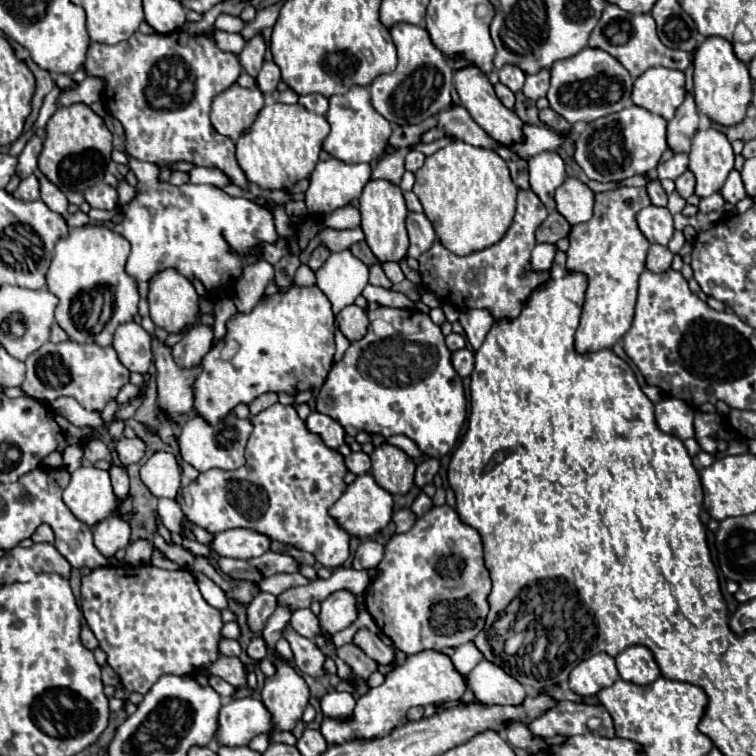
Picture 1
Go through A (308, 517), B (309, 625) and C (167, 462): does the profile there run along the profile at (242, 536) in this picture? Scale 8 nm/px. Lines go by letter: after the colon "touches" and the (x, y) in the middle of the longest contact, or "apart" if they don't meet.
A: touches (245, 528)
B: apart
C: apart

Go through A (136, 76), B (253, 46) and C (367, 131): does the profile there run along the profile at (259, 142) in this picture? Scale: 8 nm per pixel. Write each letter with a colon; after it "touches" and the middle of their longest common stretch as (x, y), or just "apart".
A: touches (239, 166)
B: apart
C: touches (329, 130)

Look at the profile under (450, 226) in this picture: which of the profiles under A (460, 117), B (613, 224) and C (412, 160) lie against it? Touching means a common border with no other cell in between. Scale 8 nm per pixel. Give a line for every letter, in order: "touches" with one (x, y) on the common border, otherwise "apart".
A: touches (476, 145)
B: apart
C: touches (422, 165)

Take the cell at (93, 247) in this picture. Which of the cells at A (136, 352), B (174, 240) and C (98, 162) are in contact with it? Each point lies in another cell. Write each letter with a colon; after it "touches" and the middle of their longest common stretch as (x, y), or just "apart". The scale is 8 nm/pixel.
A: touches (117, 328)
B: touches (126, 271)
C: apart

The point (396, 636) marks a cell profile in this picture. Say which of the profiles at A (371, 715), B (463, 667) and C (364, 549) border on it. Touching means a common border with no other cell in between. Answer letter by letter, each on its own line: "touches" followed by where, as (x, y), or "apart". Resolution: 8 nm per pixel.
A: touches (423, 650)
B: touches (463, 643)
C: touches (383, 556)

